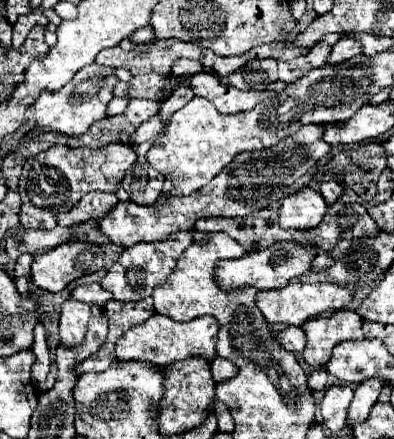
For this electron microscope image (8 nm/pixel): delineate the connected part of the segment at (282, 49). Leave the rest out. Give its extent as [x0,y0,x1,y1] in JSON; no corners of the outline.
[96,39,308,103]

